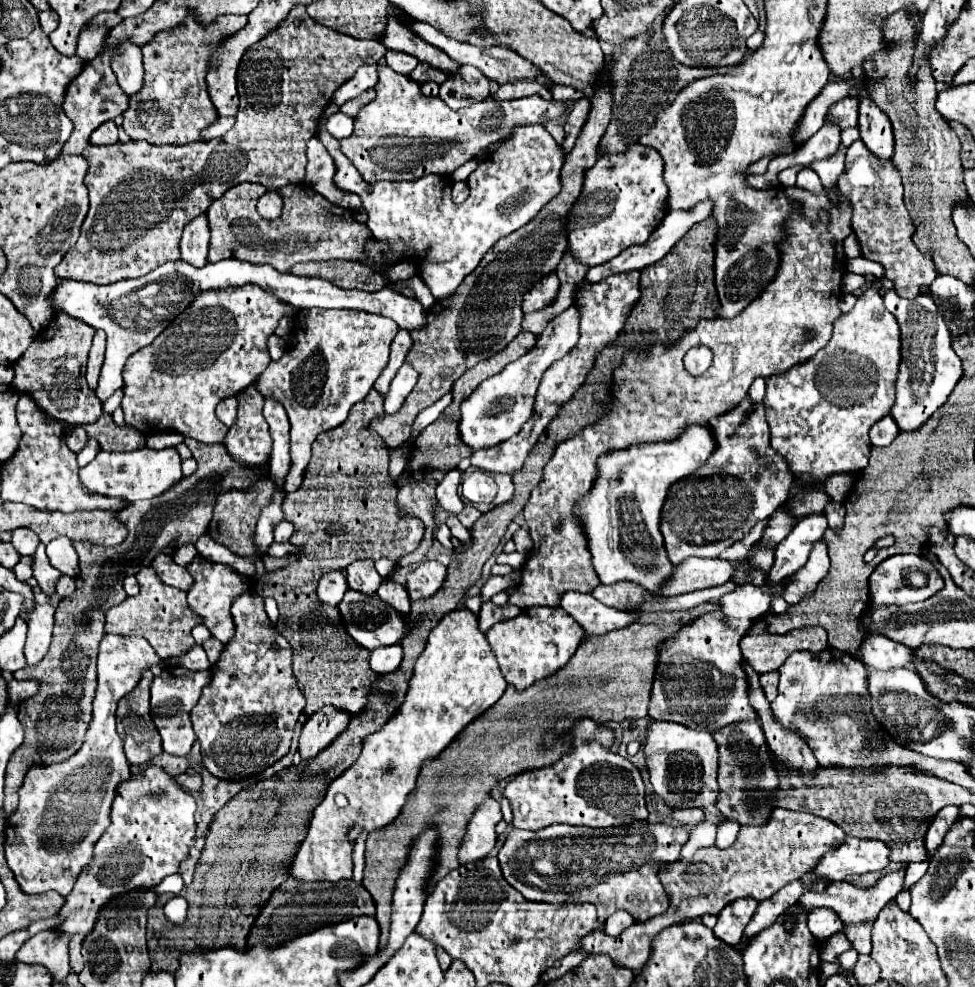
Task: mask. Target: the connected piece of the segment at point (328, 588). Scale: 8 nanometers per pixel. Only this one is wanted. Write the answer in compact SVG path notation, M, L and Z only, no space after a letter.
M342 570L326 574L318 584L318 598L326 606L338 606L344 592L346 592L346 578L344 578Z

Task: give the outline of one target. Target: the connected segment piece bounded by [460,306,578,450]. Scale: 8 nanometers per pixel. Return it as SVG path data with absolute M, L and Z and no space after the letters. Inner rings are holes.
M570 306L566 312L556 316L544 328L544 332L538 338L538 344L528 354L518 358L516 362L510 362L500 374L484 380L474 390L474 394L462 402L460 406L462 440L466 440L466 444L478 450L478 448L494 446L502 440L508 440L516 432L520 432L520 428L534 414L536 392L544 372L550 368L552 362L566 356L570 348L576 346L576 342L578 342L578 310L576 306Z

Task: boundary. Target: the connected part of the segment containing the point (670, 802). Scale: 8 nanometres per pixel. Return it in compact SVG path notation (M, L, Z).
M654 720L648 724L642 752L654 792L668 808L708 808L718 796L718 750L710 732L690 730L682 724Z

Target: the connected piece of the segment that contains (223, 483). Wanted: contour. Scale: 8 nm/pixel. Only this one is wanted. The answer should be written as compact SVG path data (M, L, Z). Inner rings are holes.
M184 436L186 446L192 450L198 470L182 478L180 484L166 490L162 496L152 500L140 500L128 504L118 516L126 520L130 528L128 540L112 548L94 548L94 544L78 544L74 548L80 556L80 574L76 576L76 590L72 596L62 598L58 606L58 616L54 620L54 634L48 654L34 668L22 668L14 678L24 680L26 676L38 676L42 680L42 692L24 700L18 710L18 720L24 726L24 740L34 740L32 744L24 742L14 750L6 768L6 786L4 786L4 808L6 816L18 806L18 788L30 764L52 764L70 758L84 740L84 732L90 722L92 700L96 692L96 656L100 640L104 638L104 610L112 608L128 598L122 588L122 580L130 574L136 574L144 562L152 562L156 554L166 552L174 554L182 544L196 542L200 534L206 532L208 522L212 520L214 502L222 492L240 490L246 492L250 484L268 476L268 468L256 470L246 468L226 452L224 444L202 444L194 438Z

